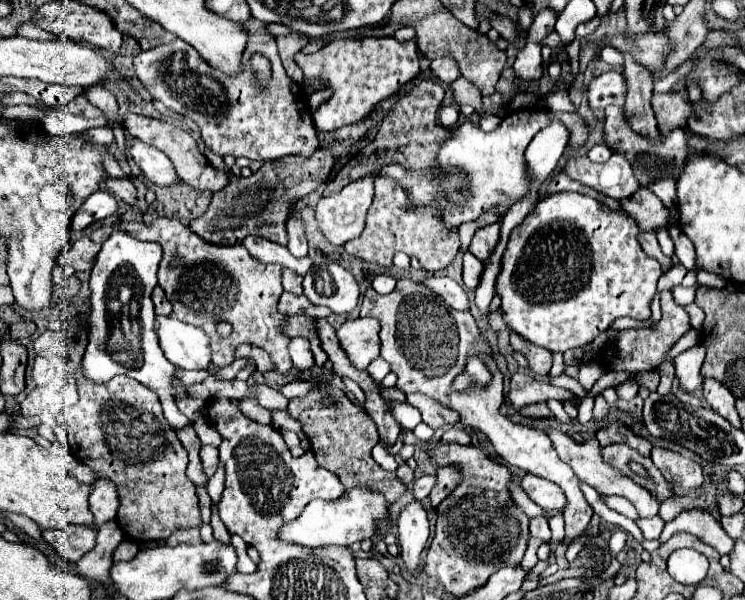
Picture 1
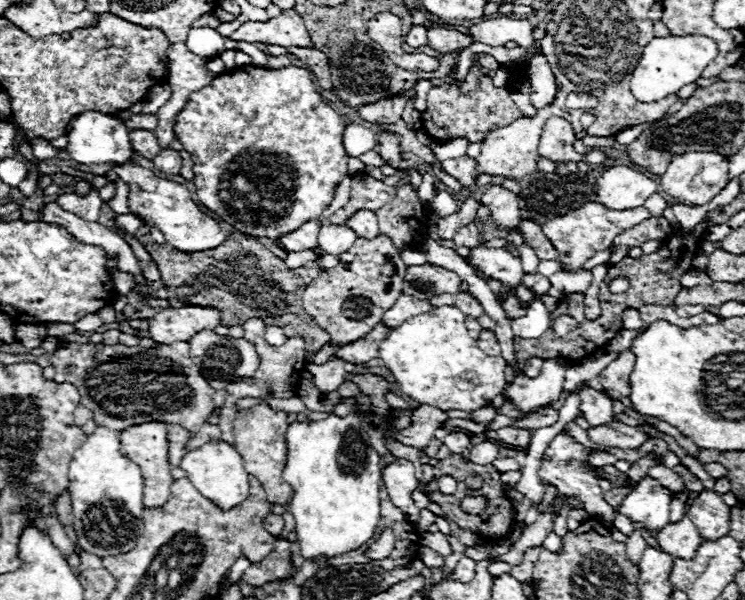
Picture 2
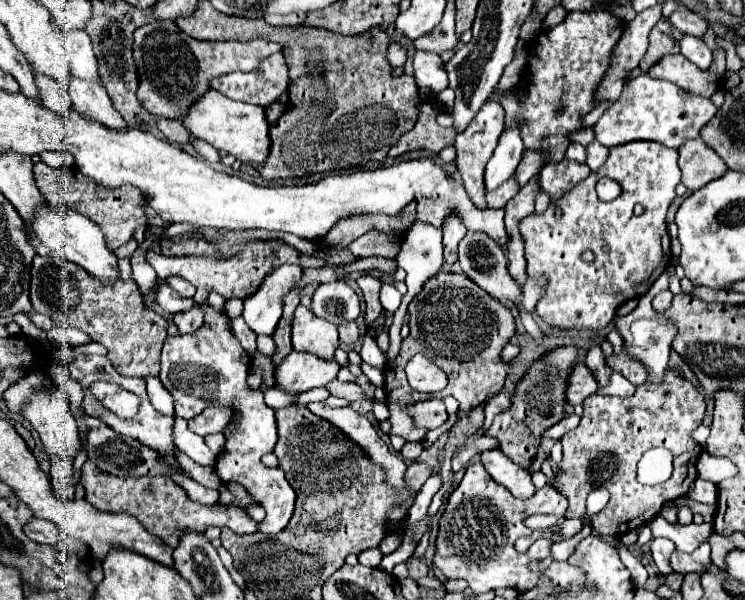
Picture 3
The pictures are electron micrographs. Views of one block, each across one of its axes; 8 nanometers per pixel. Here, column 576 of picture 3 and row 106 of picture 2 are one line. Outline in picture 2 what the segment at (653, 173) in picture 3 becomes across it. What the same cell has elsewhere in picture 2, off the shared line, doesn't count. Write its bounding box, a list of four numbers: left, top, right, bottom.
[174,66,348,238]

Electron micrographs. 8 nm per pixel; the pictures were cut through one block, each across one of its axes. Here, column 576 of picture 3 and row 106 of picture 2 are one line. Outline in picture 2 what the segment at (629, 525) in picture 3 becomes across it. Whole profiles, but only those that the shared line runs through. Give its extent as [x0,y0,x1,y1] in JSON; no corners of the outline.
[420,64,520,144]

